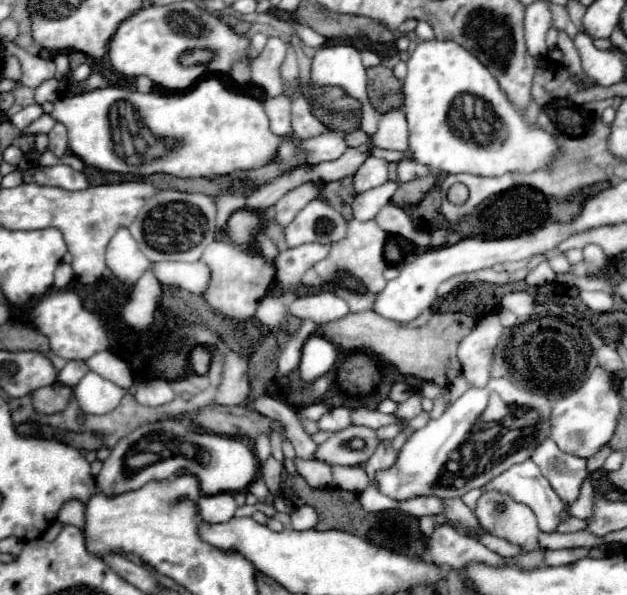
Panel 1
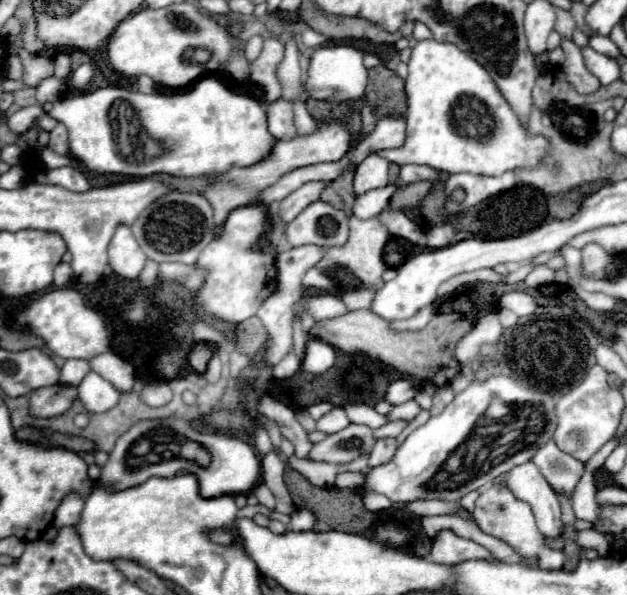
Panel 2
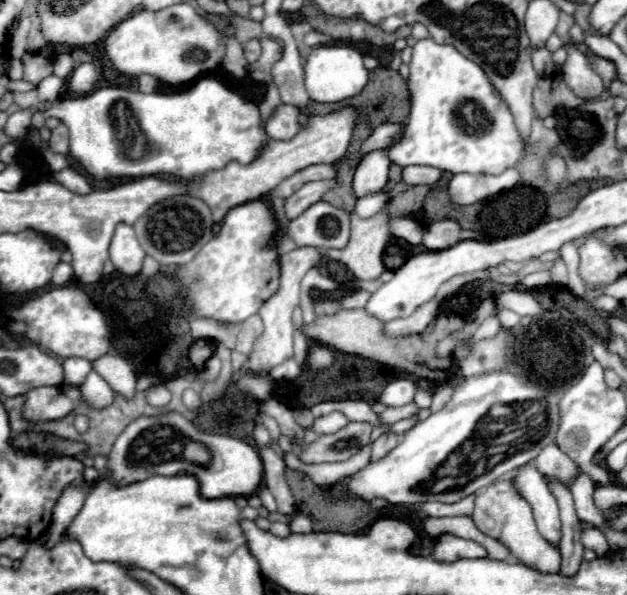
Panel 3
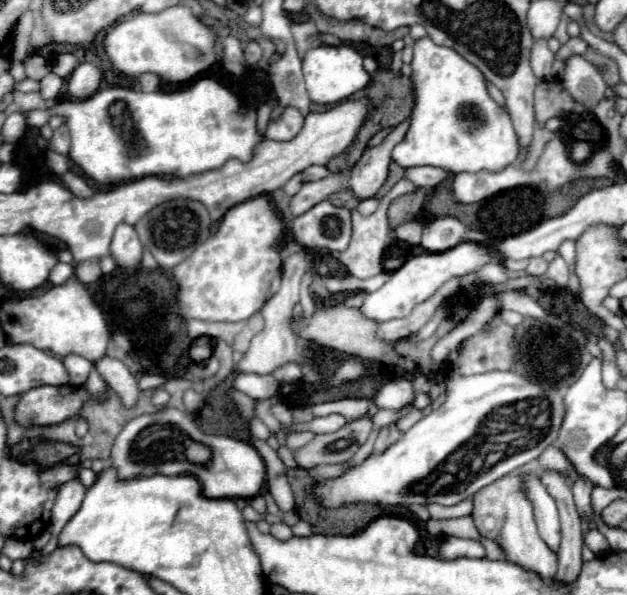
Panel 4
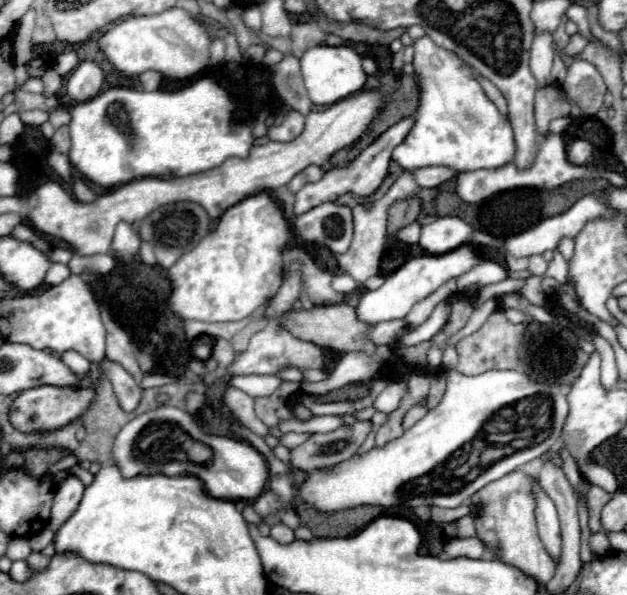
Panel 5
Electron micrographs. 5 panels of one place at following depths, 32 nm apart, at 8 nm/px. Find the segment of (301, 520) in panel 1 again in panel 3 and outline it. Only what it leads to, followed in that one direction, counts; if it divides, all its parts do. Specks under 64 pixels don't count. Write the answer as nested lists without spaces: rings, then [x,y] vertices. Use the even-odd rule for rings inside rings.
[[[298,512],[294,522],[290,524],[290,528],[292,528],[294,534],[308,534],[308,532],[312,532],[312,522],[310,522],[310,518],[306,514]]]

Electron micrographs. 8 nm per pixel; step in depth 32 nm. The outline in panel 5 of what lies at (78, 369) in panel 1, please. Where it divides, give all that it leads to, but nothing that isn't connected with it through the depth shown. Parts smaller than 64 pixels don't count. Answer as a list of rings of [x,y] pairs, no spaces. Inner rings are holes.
[[[74,350],[64,352],[60,358],[62,358],[62,362],[68,364],[68,366],[72,368],[72,372],[76,372],[78,376],[84,376],[84,374],[90,372],[90,362],[88,362],[84,356],[80,356],[78,352],[74,352]]]

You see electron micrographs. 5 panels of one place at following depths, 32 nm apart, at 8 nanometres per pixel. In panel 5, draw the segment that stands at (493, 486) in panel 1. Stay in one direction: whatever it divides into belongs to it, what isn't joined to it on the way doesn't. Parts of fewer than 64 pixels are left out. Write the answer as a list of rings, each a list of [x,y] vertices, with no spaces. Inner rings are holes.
[[[536,486],[536,522],[538,522],[538,532],[540,532],[540,540],[544,542],[548,554],[554,558],[554,562],[560,560],[560,522],[558,522],[558,512],[556,506],[552,504],[552,500],[546,496],[546,492]]]

